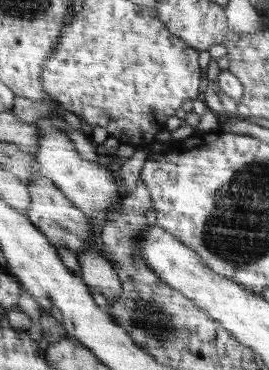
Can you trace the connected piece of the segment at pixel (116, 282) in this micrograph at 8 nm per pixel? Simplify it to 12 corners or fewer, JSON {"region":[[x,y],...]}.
{"region":[[87,248],[77,253],[81,278],[113,302],[122,284],[111,263]]}

